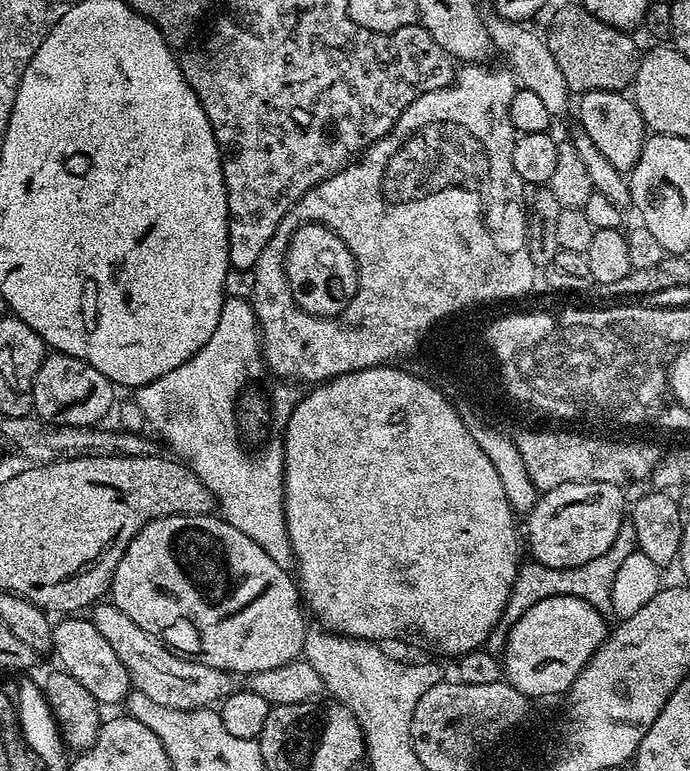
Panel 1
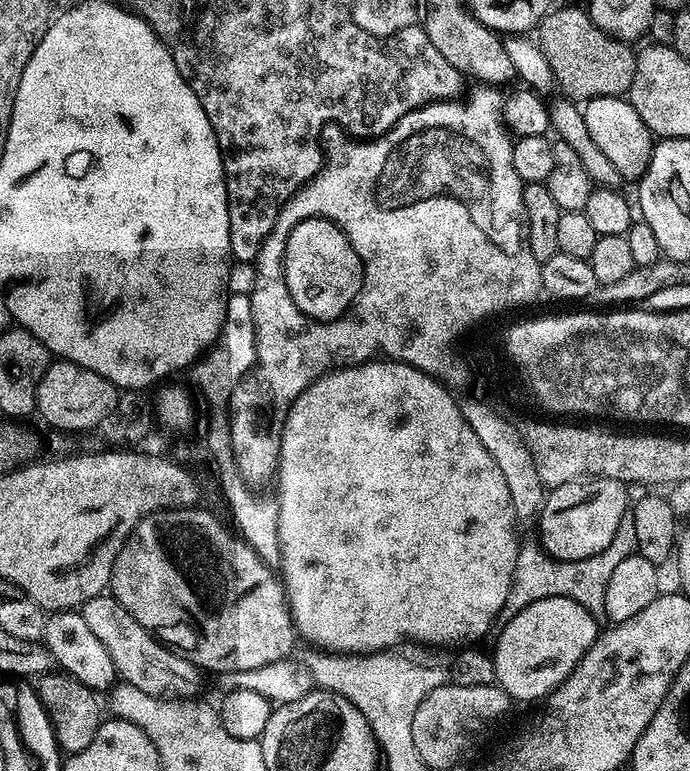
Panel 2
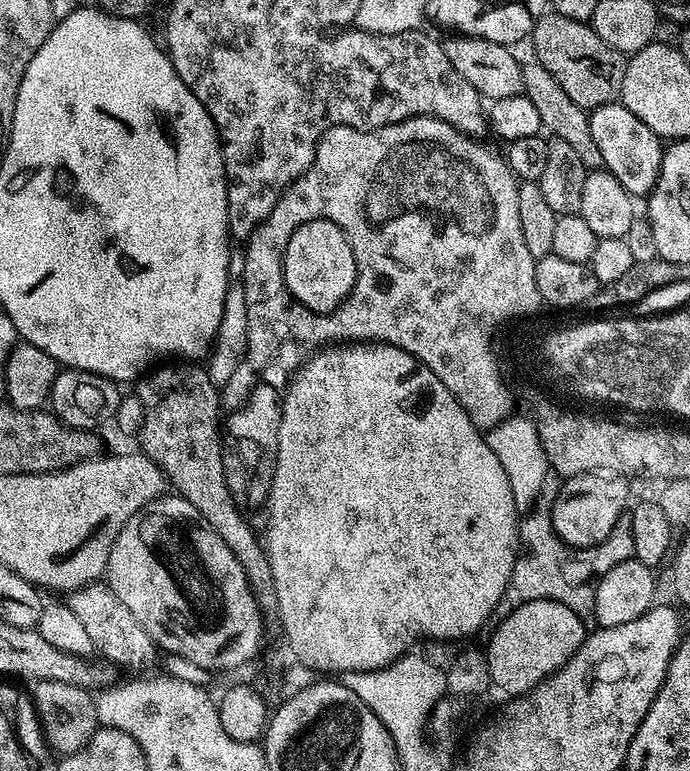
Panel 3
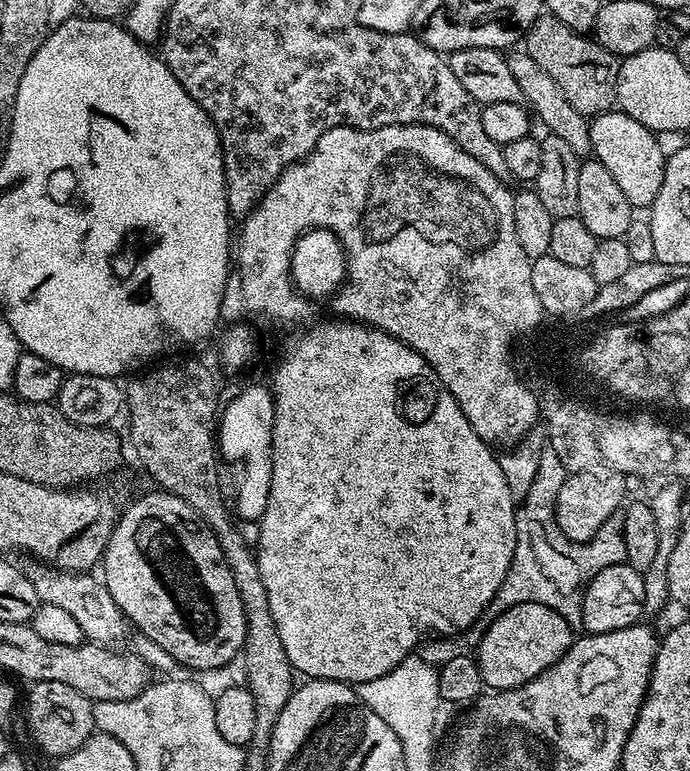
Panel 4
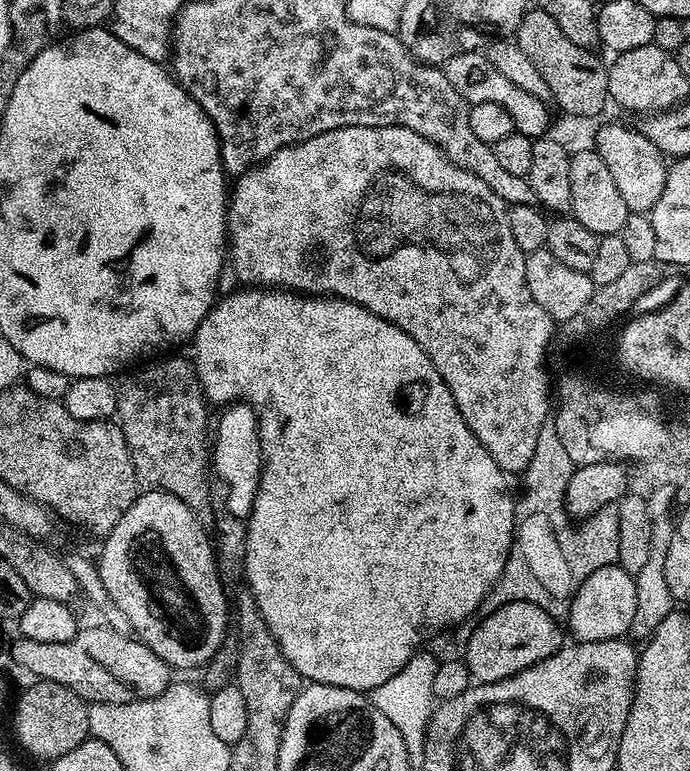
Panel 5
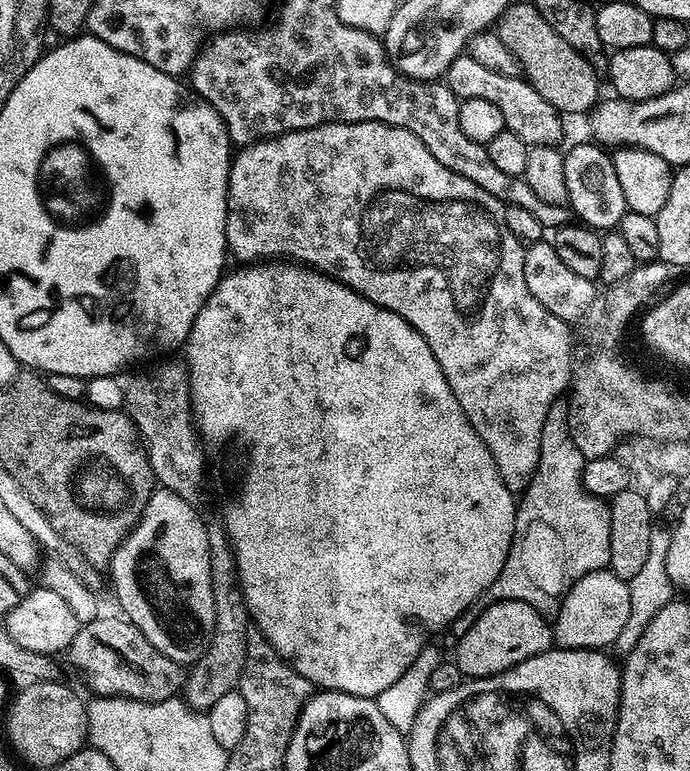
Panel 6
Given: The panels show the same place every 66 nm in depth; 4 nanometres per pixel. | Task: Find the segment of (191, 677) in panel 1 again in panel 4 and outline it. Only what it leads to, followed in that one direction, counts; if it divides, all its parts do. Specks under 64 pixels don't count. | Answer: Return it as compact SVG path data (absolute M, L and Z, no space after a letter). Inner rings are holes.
M40 566L37 572L31 573L31 578L34 582L34 590L38 590L40 601L62 606L62 610L67 610L74 617L74 622L78 622L78 626L82 626L85 641L116 646L119 645L119 640L130 632L130 625L124 616L124 611L120 609L118 602L114 602L114 598L110 598L108 587L97 577L95 580L92 574L62 572Z

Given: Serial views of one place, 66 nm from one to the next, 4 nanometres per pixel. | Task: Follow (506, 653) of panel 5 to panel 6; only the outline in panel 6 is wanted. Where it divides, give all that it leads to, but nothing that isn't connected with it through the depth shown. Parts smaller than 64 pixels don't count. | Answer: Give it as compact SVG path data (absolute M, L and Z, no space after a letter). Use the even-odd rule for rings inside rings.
M497 600L481 607L480 613L471 621L472 625L460 636L456 644L456 663L466 678L497 676L526 658L547 652L553 647L553 625L534 606L526 602Z

